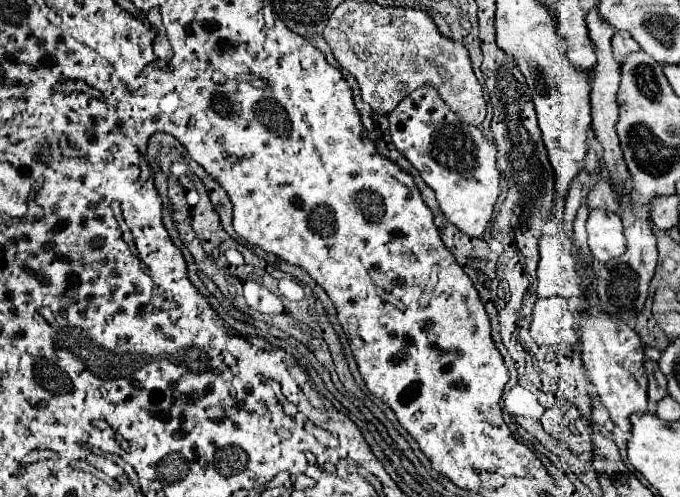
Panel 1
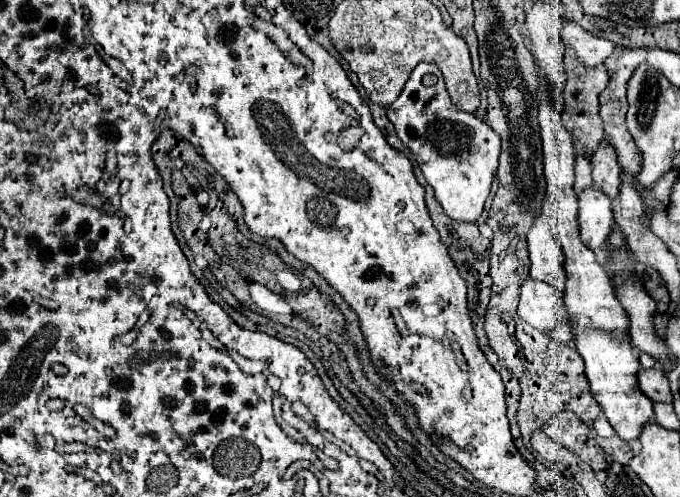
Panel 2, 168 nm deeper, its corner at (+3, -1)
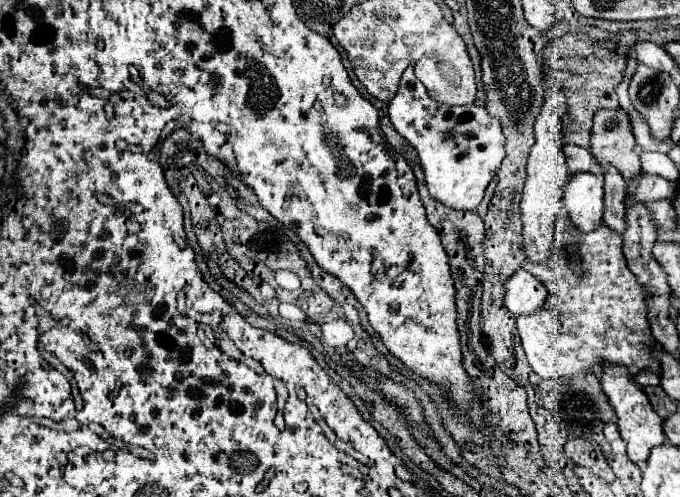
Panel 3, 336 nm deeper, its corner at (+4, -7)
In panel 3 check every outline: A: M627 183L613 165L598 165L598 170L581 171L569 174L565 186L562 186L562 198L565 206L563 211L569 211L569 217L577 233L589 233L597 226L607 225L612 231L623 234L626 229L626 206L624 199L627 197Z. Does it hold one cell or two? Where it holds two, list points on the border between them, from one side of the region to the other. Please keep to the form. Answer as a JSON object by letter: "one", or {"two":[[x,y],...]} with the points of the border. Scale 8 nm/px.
{"A":{"two":[[598,169],[603,177],[602,222]]}}

